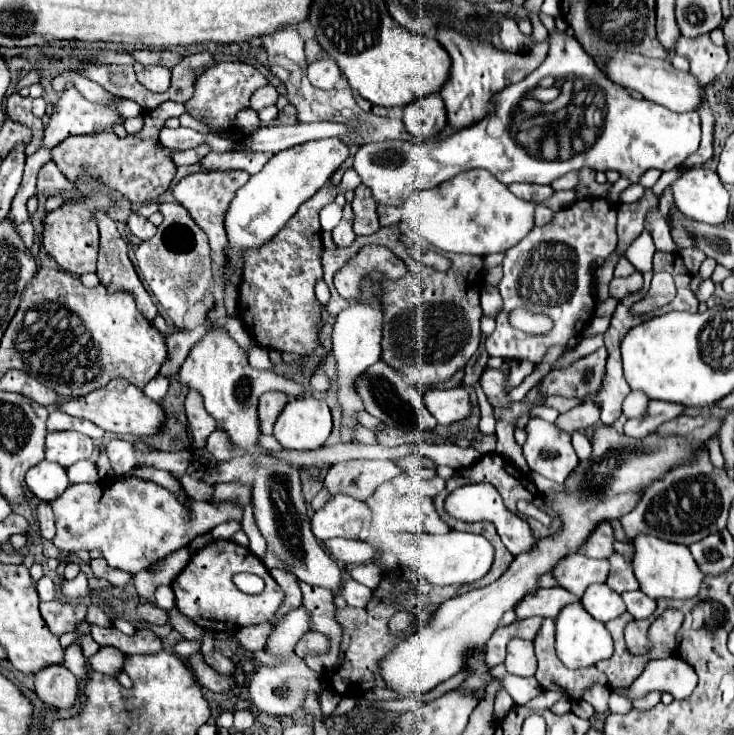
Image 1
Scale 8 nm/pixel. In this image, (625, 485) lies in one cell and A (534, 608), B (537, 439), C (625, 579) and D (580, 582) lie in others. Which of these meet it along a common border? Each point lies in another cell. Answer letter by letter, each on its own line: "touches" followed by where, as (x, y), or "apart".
A: touches (524, 597)
B: touches (571, 472)
C: apart
D: touches (562, 559)

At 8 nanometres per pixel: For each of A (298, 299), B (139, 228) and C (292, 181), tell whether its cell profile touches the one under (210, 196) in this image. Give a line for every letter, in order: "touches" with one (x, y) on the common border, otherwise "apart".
A: touches (236, 300)
B: apart
C: touches (226, 235)

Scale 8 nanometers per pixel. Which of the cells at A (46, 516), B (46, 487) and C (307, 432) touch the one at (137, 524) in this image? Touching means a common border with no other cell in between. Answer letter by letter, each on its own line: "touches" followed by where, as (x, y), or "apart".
A: touches (54, 521)
B: touches (61, 494)
C: apart

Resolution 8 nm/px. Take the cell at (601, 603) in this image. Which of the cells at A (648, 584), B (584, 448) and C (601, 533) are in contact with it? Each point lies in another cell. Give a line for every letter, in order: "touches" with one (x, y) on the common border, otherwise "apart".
A: apart
B: apart
C: apart

